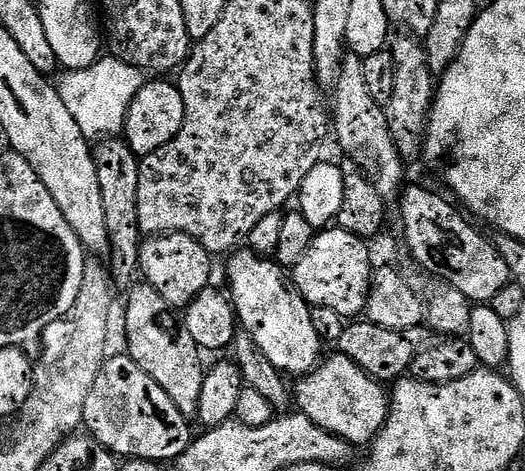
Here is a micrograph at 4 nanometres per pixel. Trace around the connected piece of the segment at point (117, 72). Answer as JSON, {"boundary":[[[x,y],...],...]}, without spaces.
{"boundary":[[[114,56],[100,57],[93,65],[78,69],[69,71],[57,82],[61,100],[65,108],[69,108],[69,116],[77,120],[77,128],[81,128],[83,137],[88,140],[118,135],[126,127],[127,113],[137,92],[145,85],[144,71]]]}

